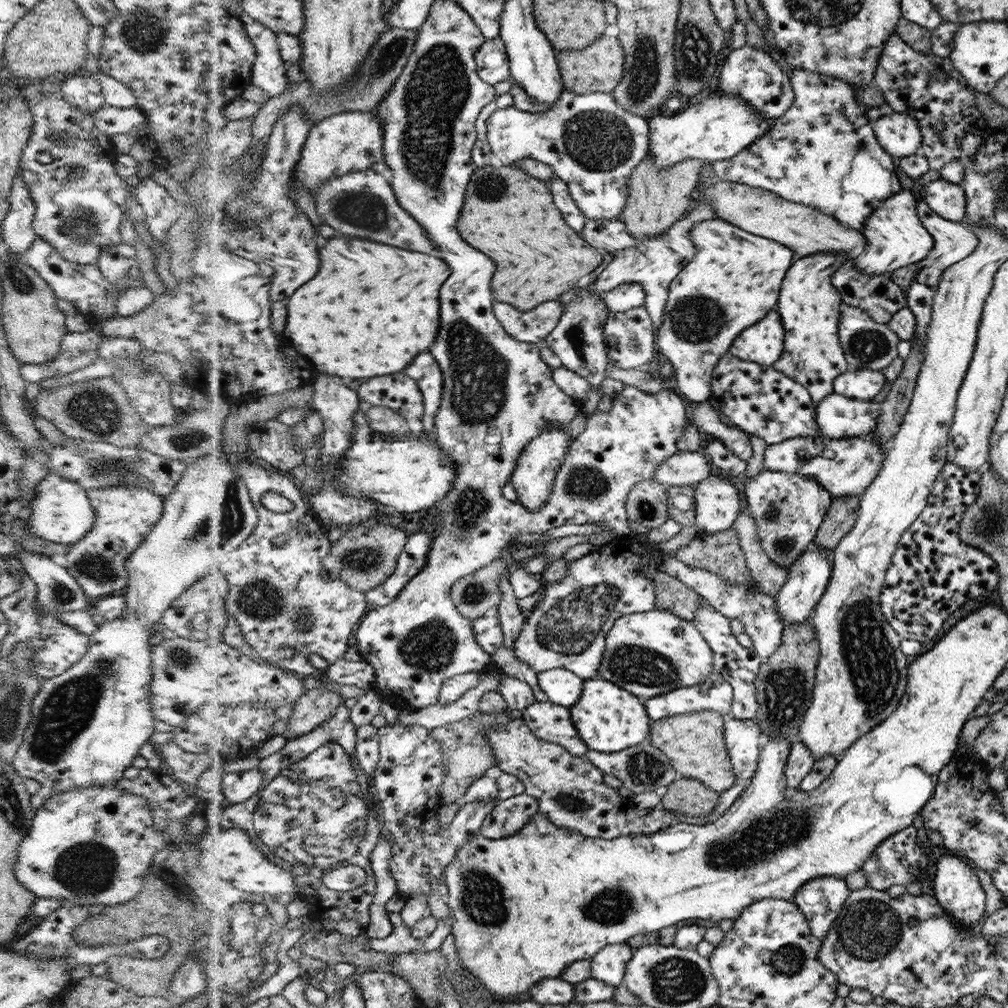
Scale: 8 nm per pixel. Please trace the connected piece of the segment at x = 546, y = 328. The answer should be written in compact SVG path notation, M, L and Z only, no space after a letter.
M550 301L530 311L520 311L509 303L495 302L494 315L514 339L540 344L556 329L564 313L558 302Z

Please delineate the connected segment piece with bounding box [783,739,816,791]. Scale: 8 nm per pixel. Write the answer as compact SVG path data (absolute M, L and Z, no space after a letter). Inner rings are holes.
M795 739L791 744L788 761L783 764L786 788L794 791L800 790L803 779L808 776L814 764L816 761L812 752L802 742Z

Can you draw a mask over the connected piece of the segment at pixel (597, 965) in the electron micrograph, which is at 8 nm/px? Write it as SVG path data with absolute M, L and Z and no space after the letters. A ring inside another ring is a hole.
M628 943L606 945L591 958L591 977L619 987L623 984L625 969L633 958L633 952Z

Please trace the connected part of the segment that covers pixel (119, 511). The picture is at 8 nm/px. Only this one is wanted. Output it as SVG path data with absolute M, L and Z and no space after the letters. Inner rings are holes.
M120 483L118 486L90 489L90 504L96 509L96 520L88 534L72 545L67 558L68 572L93 602L102 595L121 594L129 580L126 559L156 526L164 512L162 496L140 485Z

